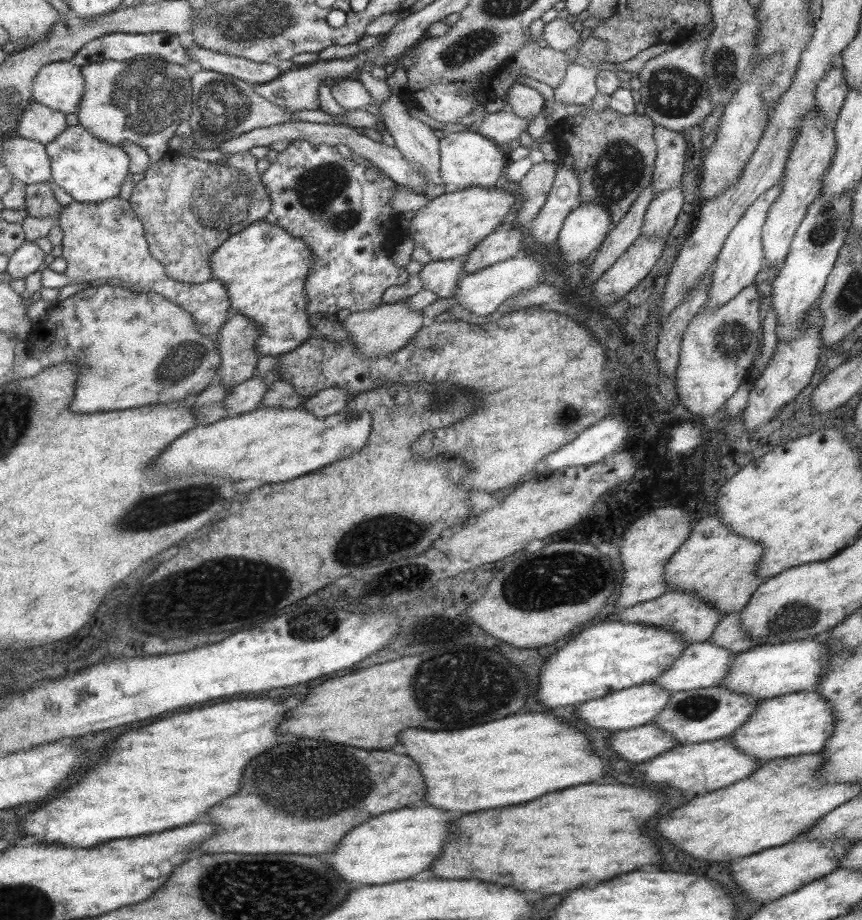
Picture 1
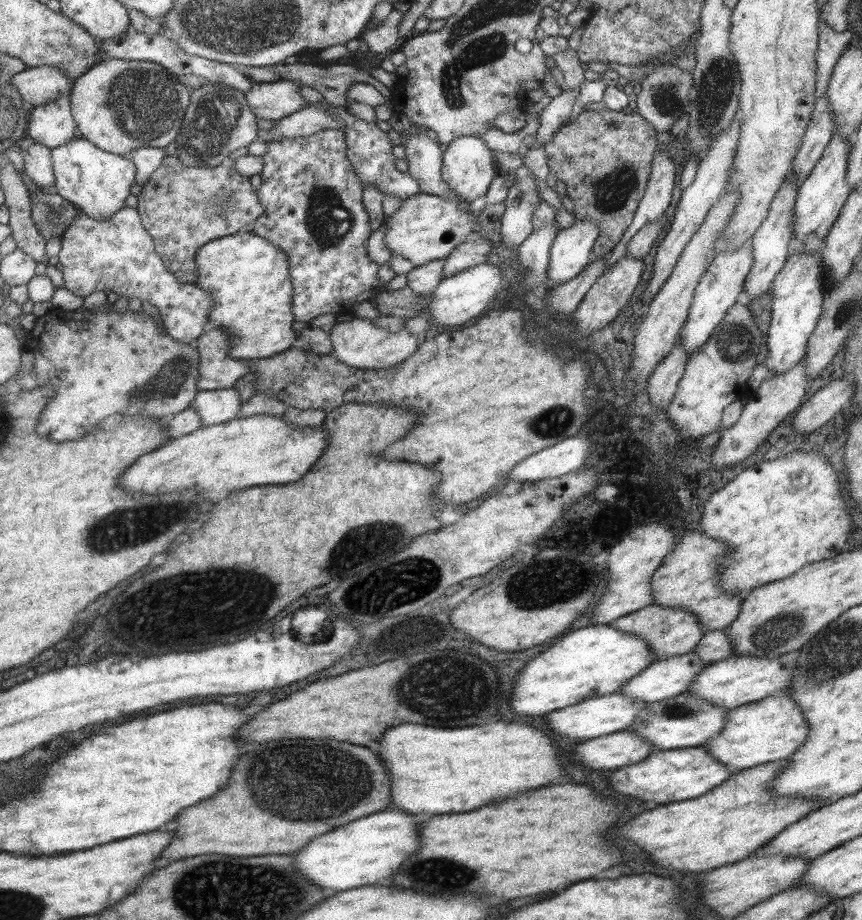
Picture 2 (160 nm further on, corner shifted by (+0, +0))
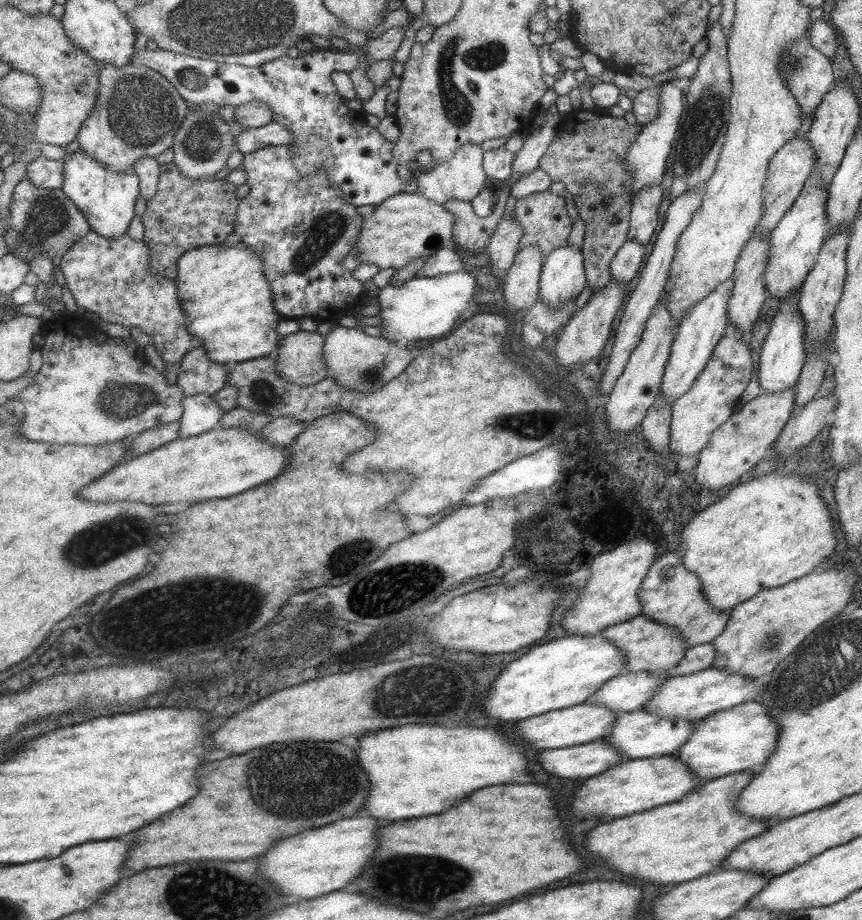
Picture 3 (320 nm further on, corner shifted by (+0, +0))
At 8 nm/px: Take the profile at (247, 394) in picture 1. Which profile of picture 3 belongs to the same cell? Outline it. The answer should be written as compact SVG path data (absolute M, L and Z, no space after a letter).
M199 394L183 399L184 413L178 438L199 436L221 425L221 417L225 414L217 404L217 400L209 395Z

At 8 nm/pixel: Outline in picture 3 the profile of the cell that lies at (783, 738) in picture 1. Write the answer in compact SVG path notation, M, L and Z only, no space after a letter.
M749 700L696 721L690 736L672 755L694 774L698 784L703 785L721 774L741 773L751 766L761 766L773 752L777 737L778 726L770 720L768 712Z

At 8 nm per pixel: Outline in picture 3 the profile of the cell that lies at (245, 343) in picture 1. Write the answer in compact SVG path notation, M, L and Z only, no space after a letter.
M199 343L180 363L177 384L183 389L185 397L199 394L213 397L227 386L230 365L223 365L225 367L210 360L205 347Z

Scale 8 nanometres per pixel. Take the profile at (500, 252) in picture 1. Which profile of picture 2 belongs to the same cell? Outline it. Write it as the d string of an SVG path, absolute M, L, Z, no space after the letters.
M477 230L471 231L465 240L455 245L443 259L440 276L447 278L461 270L483 263L489 249L489 241L485 237L480 237Z

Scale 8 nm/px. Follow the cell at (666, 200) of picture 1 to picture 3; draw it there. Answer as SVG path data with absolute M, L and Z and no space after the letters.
M626 240L610 260L610 278L619 286L628 284L637 274L643 262L643 246L634 240Z

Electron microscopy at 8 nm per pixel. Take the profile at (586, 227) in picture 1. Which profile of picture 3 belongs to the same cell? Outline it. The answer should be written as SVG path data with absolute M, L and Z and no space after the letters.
M566 243L543 258L538 276L538 298L549 310L575 300L586 285L580 249Z

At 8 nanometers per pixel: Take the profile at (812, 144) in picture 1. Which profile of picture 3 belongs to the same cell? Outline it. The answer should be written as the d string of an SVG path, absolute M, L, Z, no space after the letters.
M753 232L753 235L750 236L741 252L739 252L738 260L735 261L734 272L730 276L734 284L726 304L726 311L729 314L730 324L738 330L739 334L747 334L751 330L751 326L757 320L757 314L759 314L759 310L763 306L763 300L768 295L763 272L763 267L768 259L768 246L768 236Z

